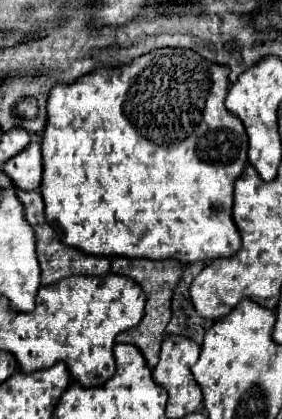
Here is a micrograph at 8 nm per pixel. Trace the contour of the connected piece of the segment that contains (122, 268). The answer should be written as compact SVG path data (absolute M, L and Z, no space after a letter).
M114 257L110 261L110 273L114 275L122 275L122 277L128 277L132 281L136 281L142 291L146 293L146 309L144 309L144 317L142 321L120 333L116 337L116 343L130 343L134 347L140 349L140 353L144 355L148 367L152 369L156 363L158 363L158 355L160 355L160 343L164 339L164 329L170 321L170 299L172 299L172 291L182 275L182 269L184 265L176 259L164 259L164 261L148 261L148 259L128 259L128 257Z

